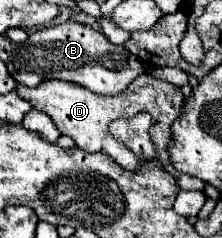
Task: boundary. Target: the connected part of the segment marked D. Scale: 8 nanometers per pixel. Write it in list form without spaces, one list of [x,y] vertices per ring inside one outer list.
[[[143,73],[127,87],[127,91],[123,91],[115,97],[101,97],[101,95],[97,95],[97,93],[85,89],[85,87],[79,87],[75,83],[67,83],[67,81],[57,81],[57,79],[43,81],[35,89],[17,85],[17,93],[19,93],[21,99],[29,101],[35,109],[47,113],[53,119],[53,123],[57,125],[57,129],[61,131],[61,135],[69,135],[77,143],[79,149],[83,149],[83,151],[103,151],[109,157],[113,157],[127,171],[139,171],[141,169],[141,157],[135,155],[129,147],[125,147],[121,141],[117,141],[109,133],[109,123],[115,121],[115,119],[133,117],[141,111],[155,111],[155,151],[157,151],[157,157],[159,157],[159,163],[161,163],[163,171],[171,173],[177,179],[179,189],[203,191],[203,187],[205,187],[203,181],[199,181],[195,177],[175,173],[175,169],[171,169],[171,163],[169,163],[169,157],[167,157],[167,141],[169,141],[169,135],[171,135],[171,123],[179,117],[179,111],[183,107],[183,93],[177,85],[155,79],[149,73]]]

